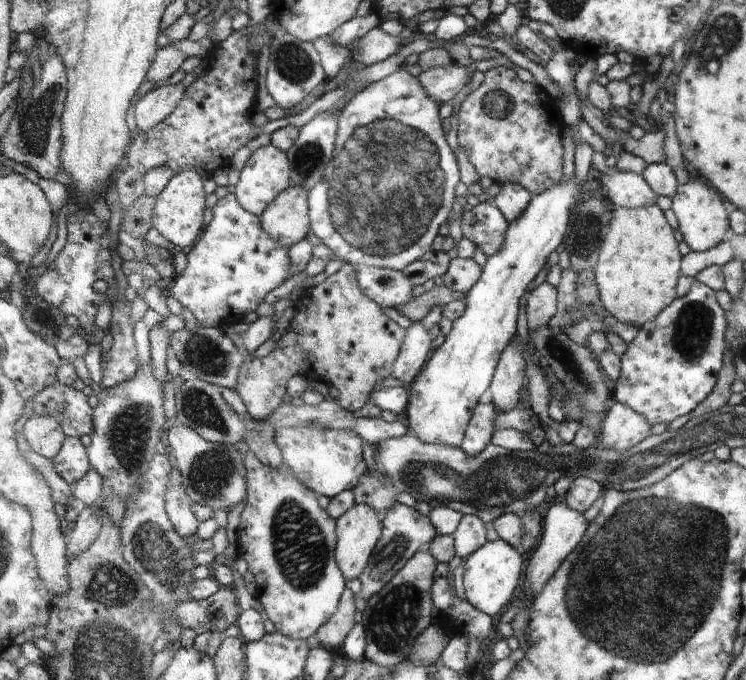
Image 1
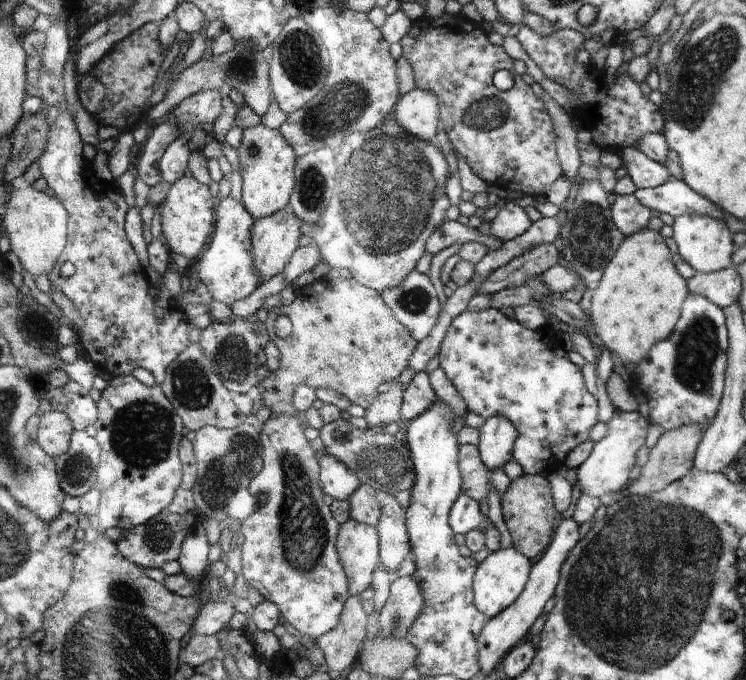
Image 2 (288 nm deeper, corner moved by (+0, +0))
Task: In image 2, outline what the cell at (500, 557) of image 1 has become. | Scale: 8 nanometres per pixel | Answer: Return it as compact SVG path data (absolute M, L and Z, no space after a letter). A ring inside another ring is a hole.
M505 548L505 550L497 550L497 552L489 554L481 562L481 566L477 568L477 572L473 576L473 604L475 604L475 608L487 618L499 616L499 612L509 608L509 604L513 604L517 600L517 596L523 592L523 588L527 584L525 580L529 580L527 572L529 572L529 562L515 548Z

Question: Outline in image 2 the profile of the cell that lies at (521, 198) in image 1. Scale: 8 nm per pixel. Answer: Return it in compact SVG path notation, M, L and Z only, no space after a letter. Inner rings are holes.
M509 200L505 206L493 212L491 218L491 236L499 242L509 242L517 236L523 236L533 222L525 214L525 206L517 200Z

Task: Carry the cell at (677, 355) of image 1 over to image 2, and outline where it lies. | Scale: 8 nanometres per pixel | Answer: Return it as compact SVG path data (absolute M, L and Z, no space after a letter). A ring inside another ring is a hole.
M699 294L685 296L681 304L681 318L677 320L673 332L667 340L661 340L649 348L649 354L637 362L637 370L633 376L625 376L631 396L637 402L637 410L649 424L661 426L665 432L677 430L685 424L699 424L707 428L707 424L717 416L717 408L723 396L725 382L725 366L727 366L727 350L729 350L729 330L725 322L725 312Z

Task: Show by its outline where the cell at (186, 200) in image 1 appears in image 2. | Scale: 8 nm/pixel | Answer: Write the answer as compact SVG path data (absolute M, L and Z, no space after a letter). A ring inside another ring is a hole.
M187 174L179 182L175 182L167 194L165 204L159 208L161 216L161 228L163 228L163 240L171 246L173 252L183 254L193 264L203 256L207 250L217 224L217 204L207 188L207 184L201 184L193 174Z

